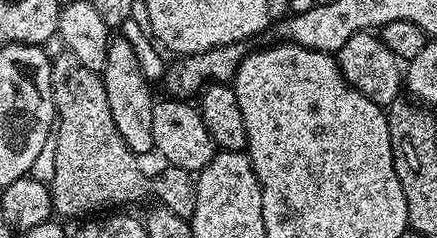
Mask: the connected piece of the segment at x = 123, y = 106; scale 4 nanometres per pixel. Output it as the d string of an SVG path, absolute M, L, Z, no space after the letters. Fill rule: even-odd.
M123 34L117 36L115 41L112 39L106 45L105 63L102 65L102 68L104 67L103 70L101 68L101 77L105 90L108 92L109 109L110 113L113 114L114 125L117 126L117 133L121 134L121 138L124 139L125 145L131 152L135 153L139 158L143 158L146 152L150 153L155 146L153 142L153 110L155 109L155 100L153 95L151 96L150 90L147 89L149 80L143 76L143 72L139 68L134 46L130 44Z

